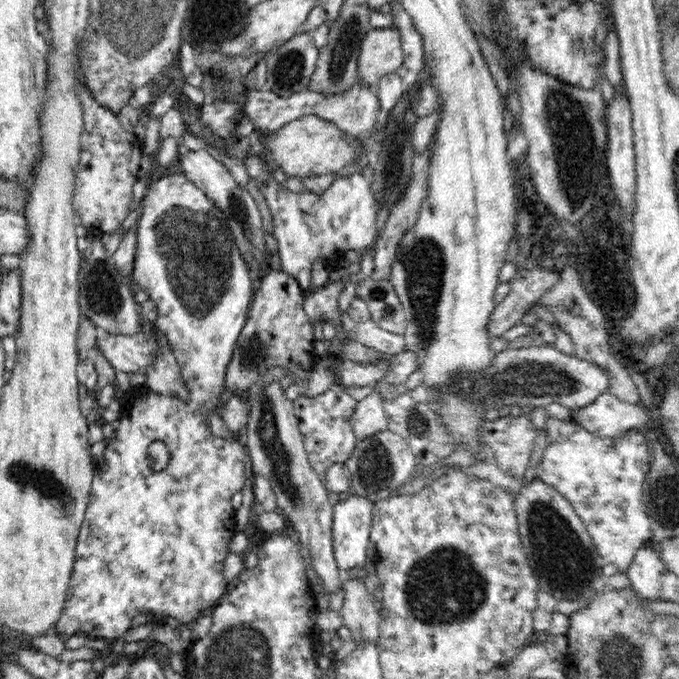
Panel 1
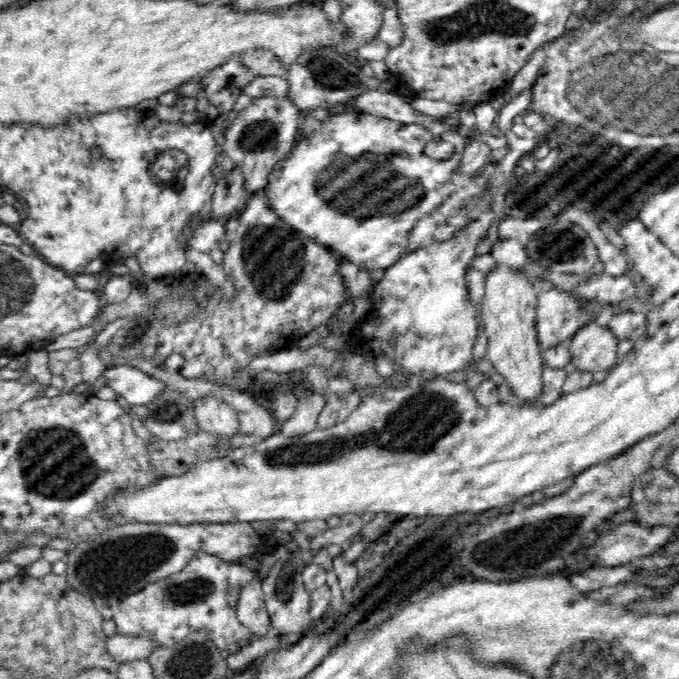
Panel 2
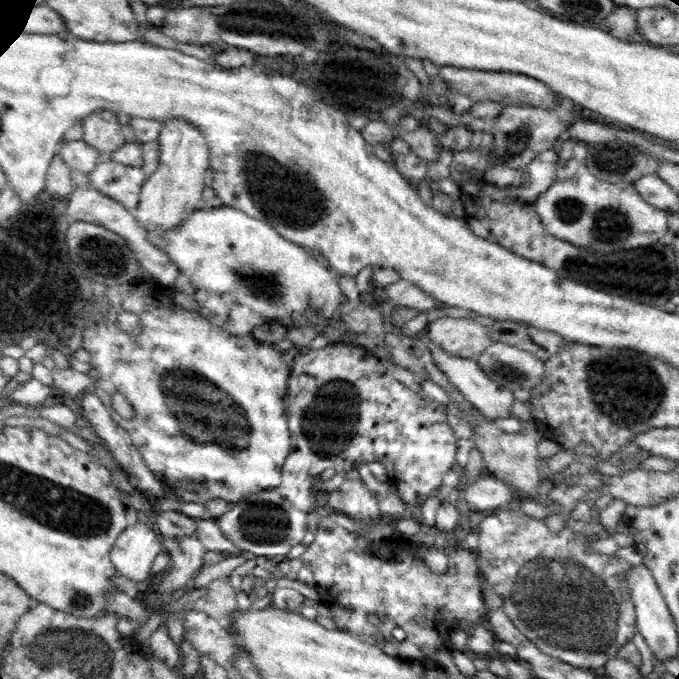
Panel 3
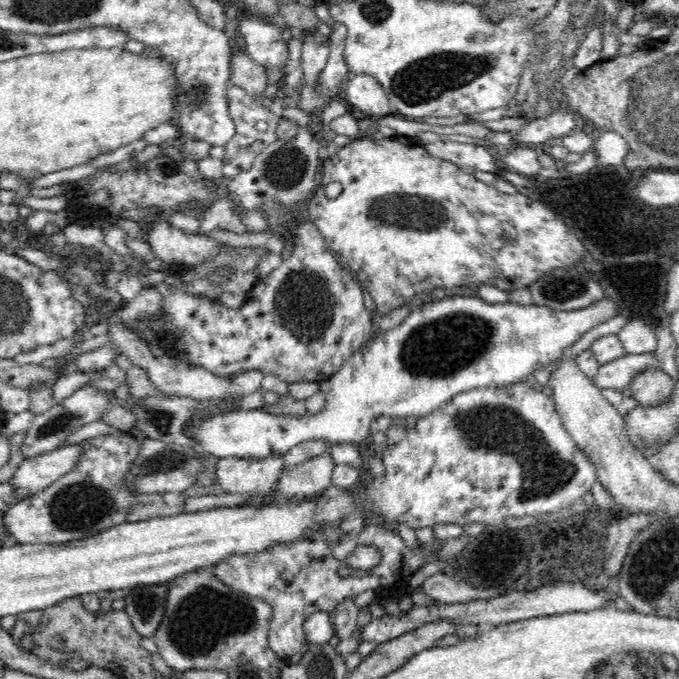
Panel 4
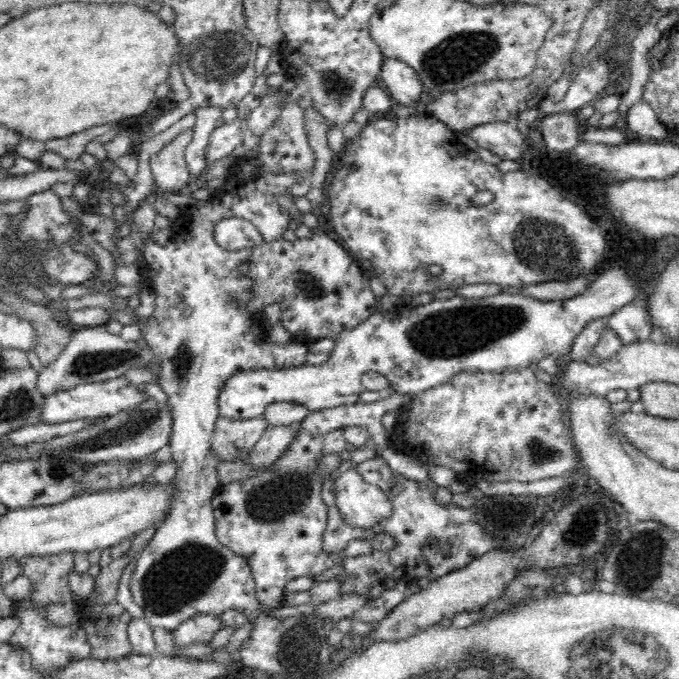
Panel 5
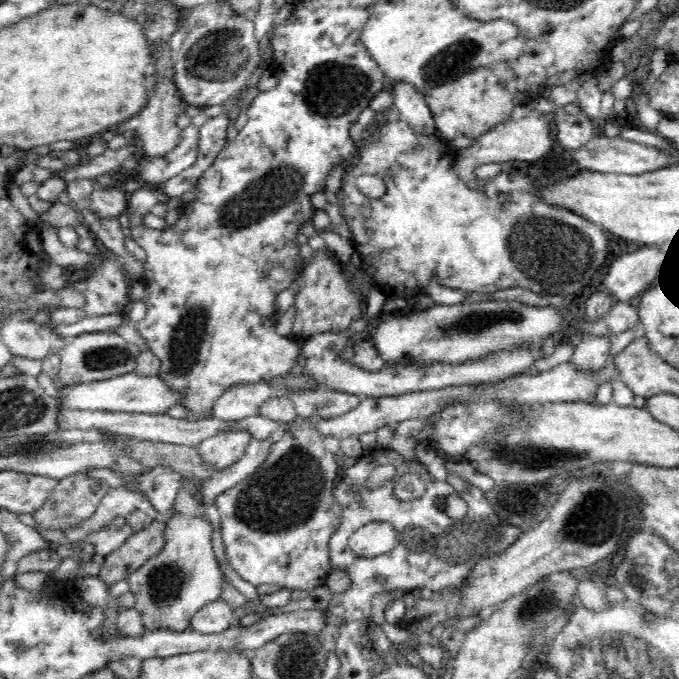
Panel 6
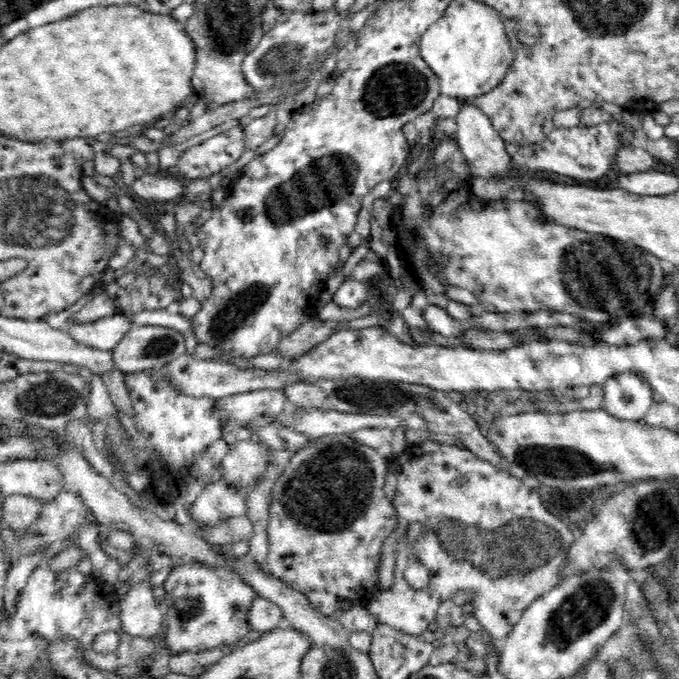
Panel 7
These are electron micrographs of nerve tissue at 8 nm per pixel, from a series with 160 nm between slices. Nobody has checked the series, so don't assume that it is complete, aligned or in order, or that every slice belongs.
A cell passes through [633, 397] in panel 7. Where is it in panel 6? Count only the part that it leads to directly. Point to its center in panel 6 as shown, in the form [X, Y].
[592, 356]

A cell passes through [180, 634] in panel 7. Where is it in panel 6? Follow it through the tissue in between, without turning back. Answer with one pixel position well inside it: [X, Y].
[185, 576]

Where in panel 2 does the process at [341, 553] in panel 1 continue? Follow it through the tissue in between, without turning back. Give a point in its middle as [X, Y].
[137, 388]

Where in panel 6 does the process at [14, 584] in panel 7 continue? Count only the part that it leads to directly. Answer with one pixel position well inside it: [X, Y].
[24, 540]

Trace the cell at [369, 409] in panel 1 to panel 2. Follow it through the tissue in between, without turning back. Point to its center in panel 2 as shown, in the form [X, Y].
[212, 415]

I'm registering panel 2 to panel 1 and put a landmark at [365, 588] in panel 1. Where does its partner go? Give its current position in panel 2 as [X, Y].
[58, 392]

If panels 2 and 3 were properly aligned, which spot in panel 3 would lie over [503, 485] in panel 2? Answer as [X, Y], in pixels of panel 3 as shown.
[269, 88]

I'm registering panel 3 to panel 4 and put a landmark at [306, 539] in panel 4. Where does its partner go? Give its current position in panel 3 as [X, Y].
[470, 247]

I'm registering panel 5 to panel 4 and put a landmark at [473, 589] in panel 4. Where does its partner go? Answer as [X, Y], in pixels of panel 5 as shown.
[470, 563]

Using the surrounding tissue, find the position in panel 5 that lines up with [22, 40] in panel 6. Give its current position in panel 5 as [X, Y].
[22, 40]

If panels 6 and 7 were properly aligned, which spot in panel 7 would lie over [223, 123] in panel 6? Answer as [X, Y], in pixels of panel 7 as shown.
[281, 124]

